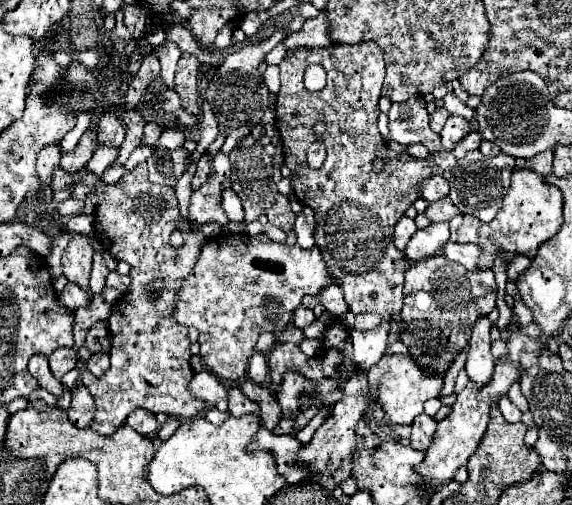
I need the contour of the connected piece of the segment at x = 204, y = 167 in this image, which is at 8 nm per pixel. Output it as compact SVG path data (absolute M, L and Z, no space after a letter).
M203 153L203 155L199 157L199 161L197 161L195 177L193 177L193 181L191 181L193 191L195 191L195 189L199 189L199 185L203 185L203 181L207 181L209 171L211 171L211 161L209 161L209 155L207 155L207 153Z

